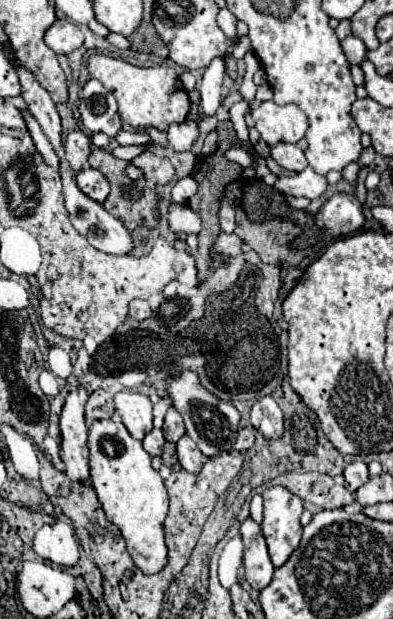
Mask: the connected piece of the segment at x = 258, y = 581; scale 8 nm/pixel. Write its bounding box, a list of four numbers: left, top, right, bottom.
[240,518,274,590]

